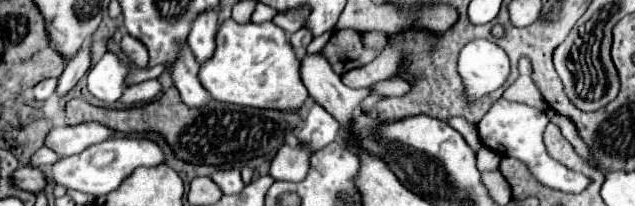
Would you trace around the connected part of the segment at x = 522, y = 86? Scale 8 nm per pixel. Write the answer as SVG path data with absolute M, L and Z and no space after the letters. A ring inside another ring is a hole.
M520 59L520 77L504 91L502 97L510 99L510 101L516 101L516 103L526 103L526 105L538 107L540 111L548 109L548 105L542 99L540 91L532 85L532 79L530 79L530 61L528 59Z

